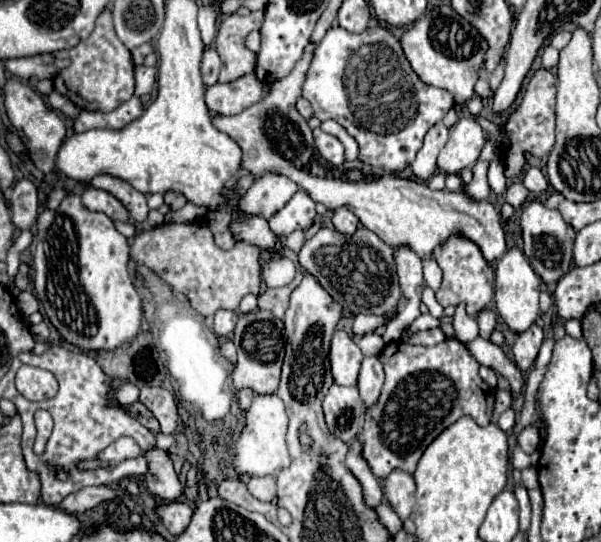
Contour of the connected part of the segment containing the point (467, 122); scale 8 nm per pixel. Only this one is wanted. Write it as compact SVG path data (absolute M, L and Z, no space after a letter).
M460 117L456 125L450 127L450 139L438 155L438 169L446 175L460 173L464 167L478 161L478 153L484 147L482 127L474 117Z

